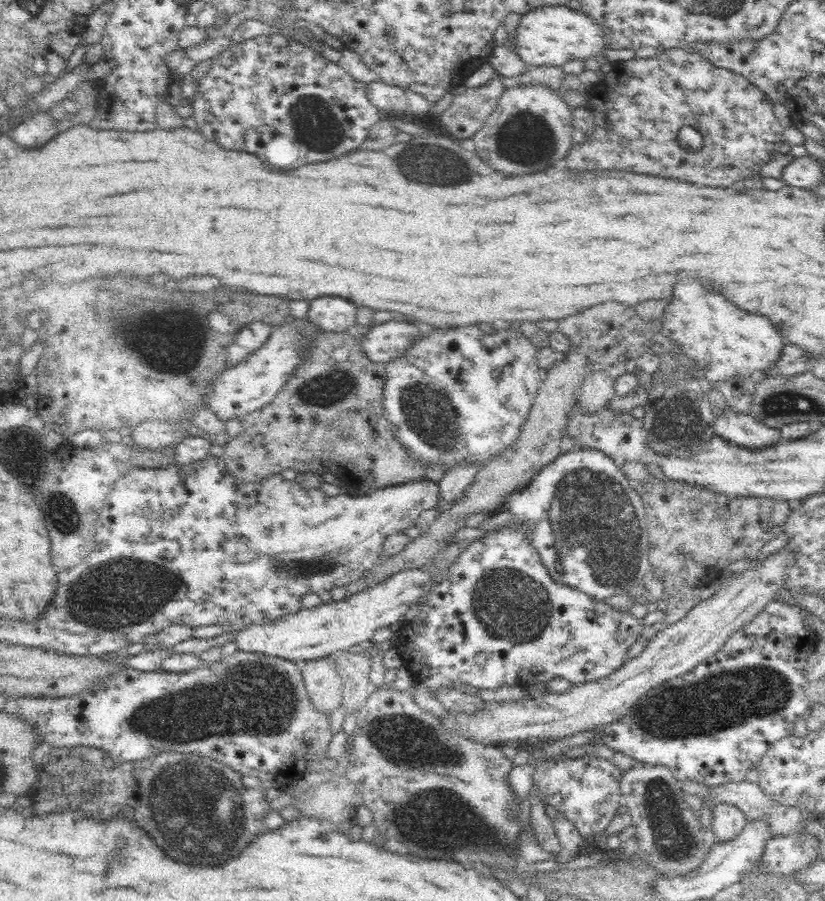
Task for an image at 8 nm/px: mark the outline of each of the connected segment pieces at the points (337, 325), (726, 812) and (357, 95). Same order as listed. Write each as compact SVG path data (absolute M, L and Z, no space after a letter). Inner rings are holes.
M322 296L310 302L307 319L322 331L347 332L347 329L356 325L358 322L355 305L351 301L338 298L338 296Z
M718 804L711 810L712 831L719 842L726 842L742 833L747 818L738 807L729 804Z
M258 28L255 37L243 40L240 43L232 43L226 50L210 59L210 70L206 72L206 75L197 84L196 92L189 104L198 129L208 140L215 140L220 146L228 150L246 151L262 156L264 162L280 166L280 168L300 168L300 166L310 164L310 162L332 160L332 158L338 158L338 156L342 156L346 152L353 152L362 147L370 127L373 127L380 120L378 109L370 103L369 96L366 95L366 84L360 82L360 80L354 80L338 63L328 60L320 53L314 52L312 47L294 40L290 36L288 29L280 28Z

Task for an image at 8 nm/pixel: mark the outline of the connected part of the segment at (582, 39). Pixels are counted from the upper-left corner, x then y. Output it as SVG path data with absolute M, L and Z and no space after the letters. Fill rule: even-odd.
M547 6L537 8L522 14L520 23L517 26L516 35L513 38L515 55L520 56L519 67L541 67L542 64L552 66L562 66L565 62L574 58L596 58L602 62L606 56L607 38L604 29L593 21L585 12L575 6Z

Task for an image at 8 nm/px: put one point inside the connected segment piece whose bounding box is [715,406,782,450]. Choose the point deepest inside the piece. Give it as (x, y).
(742, 429)

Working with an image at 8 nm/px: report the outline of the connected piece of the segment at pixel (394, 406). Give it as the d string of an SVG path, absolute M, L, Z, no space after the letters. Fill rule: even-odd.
M468 326L468 328L424 328L424 334L416 340L414 346L410 346L410 350L406 352L406 356L393 358L386 367L385 385L383 388L383 405L384 413L388 417L388 421L395 426L396 438L410 451L422 460L426 465L428 464L443 464L448 469L454 464L460 462L476 460L480 466L491 457L498 456L500 452L506 452L507 447L510 447L521 432L522 425L525 424L528 414L532 408L533 400L538 394L538 363L537 363L537 349L533 343L524 336L520 330L514 328L496 330L492 334L482 332L478 326Z

